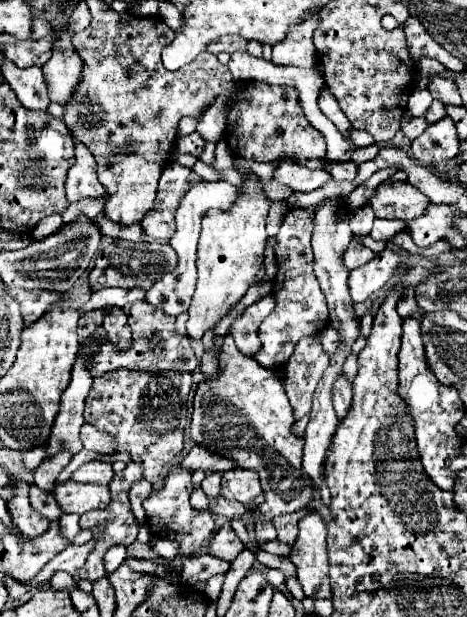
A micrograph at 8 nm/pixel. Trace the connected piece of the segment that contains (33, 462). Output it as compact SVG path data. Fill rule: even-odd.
M42 446L42 448L34 448L32 452L24 452L22 454L22 462L24 462L24 468L26 470L36 470L38 466L40 466L40 462L42 462L42 458L44 458L44 450L46 450L46 446Z

